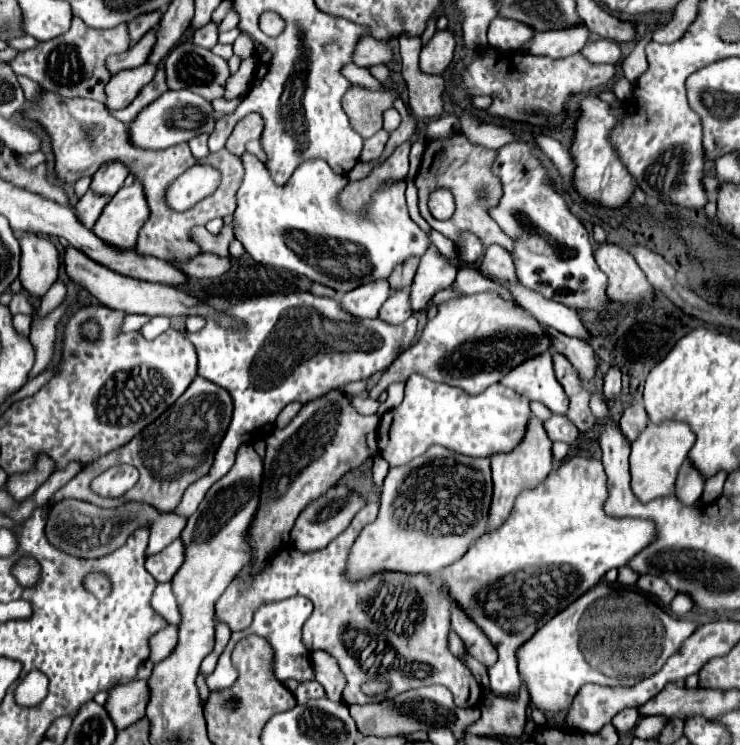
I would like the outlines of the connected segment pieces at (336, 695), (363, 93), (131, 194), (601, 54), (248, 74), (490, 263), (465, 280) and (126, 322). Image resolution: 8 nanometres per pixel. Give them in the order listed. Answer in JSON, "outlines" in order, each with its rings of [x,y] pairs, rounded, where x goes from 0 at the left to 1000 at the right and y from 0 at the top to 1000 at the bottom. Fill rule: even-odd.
{"outlines":[[[[422,875],[422,891],[424,891],[424,913],[438,921],[443,937],[459,940],[468,913],[465,913],[454,886],[441,875]]],[[[476,115],[468,123],[462,142],[473,156],[476,169],[489,183],[505,183],[511,174],[516,174],[519,150],[530,142],[530,134],[535,129],[538,129],[535,123],[500,123],[500,121]]],[[[189,244],[165,250],[138,282],[127,301],[127,314],[159,333],[181,333],[186,309],[200,298],[203,282]]],[[[814,51],[808,56],[800,56],[800,62],[792,62],[786,67],[786,75],[803,86],[835,86],[841,81],[841,67],[830,54]]],[[[338,75],[338,78],[327,81],[322,97],[314,99],[308,113],[305,113],[303,132],[311,134],[311,132],[319,132],[319,129],[327,129],[330,123],[335,123],[341,107],[343,107],[343,97],[346,97],[346,75]]],[[[662,330],[657,336],[657,346],[649,357],[649,362],[676,373],[676,376],[697,376],[697,365],[695,365],[695,354],[692,354],[692,344],[684,338],[684,333],[678,330]]],[[[622,357],[622,360],[619,360],[619,370],[616,370],[616,379],[611,381],[611,387],[614,387],[619,395],[624,395],[624,397],[627,397],[627,395],[641,395],[641,392],[657,392],[657,389],[662,387],[662,389],[670,389],[681,403],[692,403],[689,395],[686,395],[681,387],[665,381],[662,376],[657,376],[654,370],[649,370],[646,362],[630,360],[630,357]]],[[[168,424],[159,446],[162,446],[162,448],[170,448],[170,446],[189,443],[200,430],[203,430],[203,427],[197,427],[197,424]]]]}

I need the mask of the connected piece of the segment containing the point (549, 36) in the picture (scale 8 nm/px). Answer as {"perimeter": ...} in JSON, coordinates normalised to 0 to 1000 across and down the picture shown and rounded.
{"perimeter":[[[784,27],[770,38],[722,46],[719,54],[708,62],[708,67],[724,75],[768,78],[773,72],[781,72],[795,56],[797,56],[797,40]]]}

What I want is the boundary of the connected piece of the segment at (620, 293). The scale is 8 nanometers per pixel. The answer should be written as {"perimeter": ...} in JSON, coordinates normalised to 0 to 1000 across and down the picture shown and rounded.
{"perimeter":[[[808,328],[803,336],[808,360],[822,370],[819,395],[835,408],[859,408],[881,397],[881,381],[859,349],[832,328]]]}

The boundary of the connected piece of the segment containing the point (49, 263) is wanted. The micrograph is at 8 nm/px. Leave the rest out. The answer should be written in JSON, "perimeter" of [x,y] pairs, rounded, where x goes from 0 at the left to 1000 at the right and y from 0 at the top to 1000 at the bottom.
{"perimeter":[[[24,311],[22,314],[30,346],[27,346],[27,379],[41,397],[59,397],[73,381],[81,362],[81,338],[59,317]]]}

